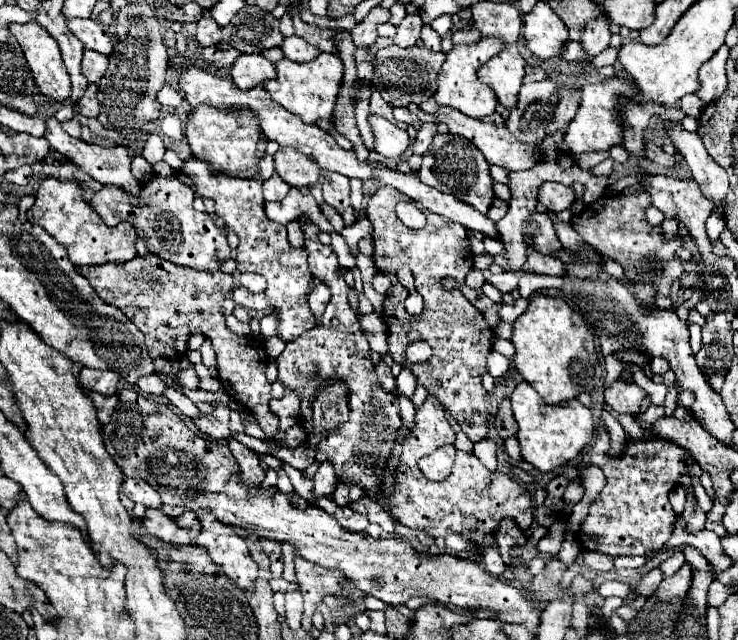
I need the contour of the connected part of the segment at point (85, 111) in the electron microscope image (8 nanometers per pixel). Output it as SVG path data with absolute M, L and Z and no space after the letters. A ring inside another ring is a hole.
M91 84L85 92L85 96L75 104L75 110L81 116L89 116L89 118L97 118L99 114L99 104L97 104L97 84Z

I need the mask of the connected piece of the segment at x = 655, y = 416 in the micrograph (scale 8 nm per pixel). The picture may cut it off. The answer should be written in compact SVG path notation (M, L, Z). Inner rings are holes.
M649 404L649 408L637 418L637 424L645 430L645 428L649 428L655 420L659 420L659 418L663 418L663 406L655 406L655 404Z

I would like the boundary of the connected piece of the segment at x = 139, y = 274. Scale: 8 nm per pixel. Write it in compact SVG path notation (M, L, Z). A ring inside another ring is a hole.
M155 254L137 256L129 262L111 262L101 266L77 266L77 272L83 274L95 292L111 306L127 314L129 320L145 334L145 346L151 358L177 360L187 352L187 338L193 334L203 334L211 340L217 364L219 380L223 390L241 406L253 412L261 430L267 436L273 436L279 428L279 418L271 414L271 384L265 378L267 352L259 340L253 336L237 336L225 324L221 304L227 298L229 290L235 288L233 276L225 272L199 272L185 266L177 266L157 258Z

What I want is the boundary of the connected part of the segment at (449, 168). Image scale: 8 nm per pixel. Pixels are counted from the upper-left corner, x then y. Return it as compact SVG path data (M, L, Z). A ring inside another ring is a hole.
M437 134L433 138L429 150L423 154L419 178L427 186L453 194L455 198L461 198L461 202L469 202L469 206L481 210L481 214L487 214L493 202L493 178L489 174L489 162L485 162L485 156L481 150L477 150L477 146L473 146L473 142L467 138L457 138L455 134Z

